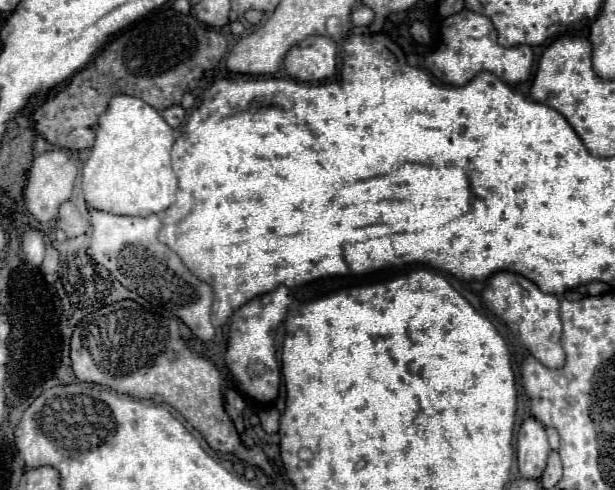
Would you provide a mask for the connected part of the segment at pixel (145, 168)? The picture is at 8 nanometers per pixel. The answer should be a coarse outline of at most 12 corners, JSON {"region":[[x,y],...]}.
{"region":[[114,97],[82,167],[86,205],[130,217],[178,191],[174,129]]}

